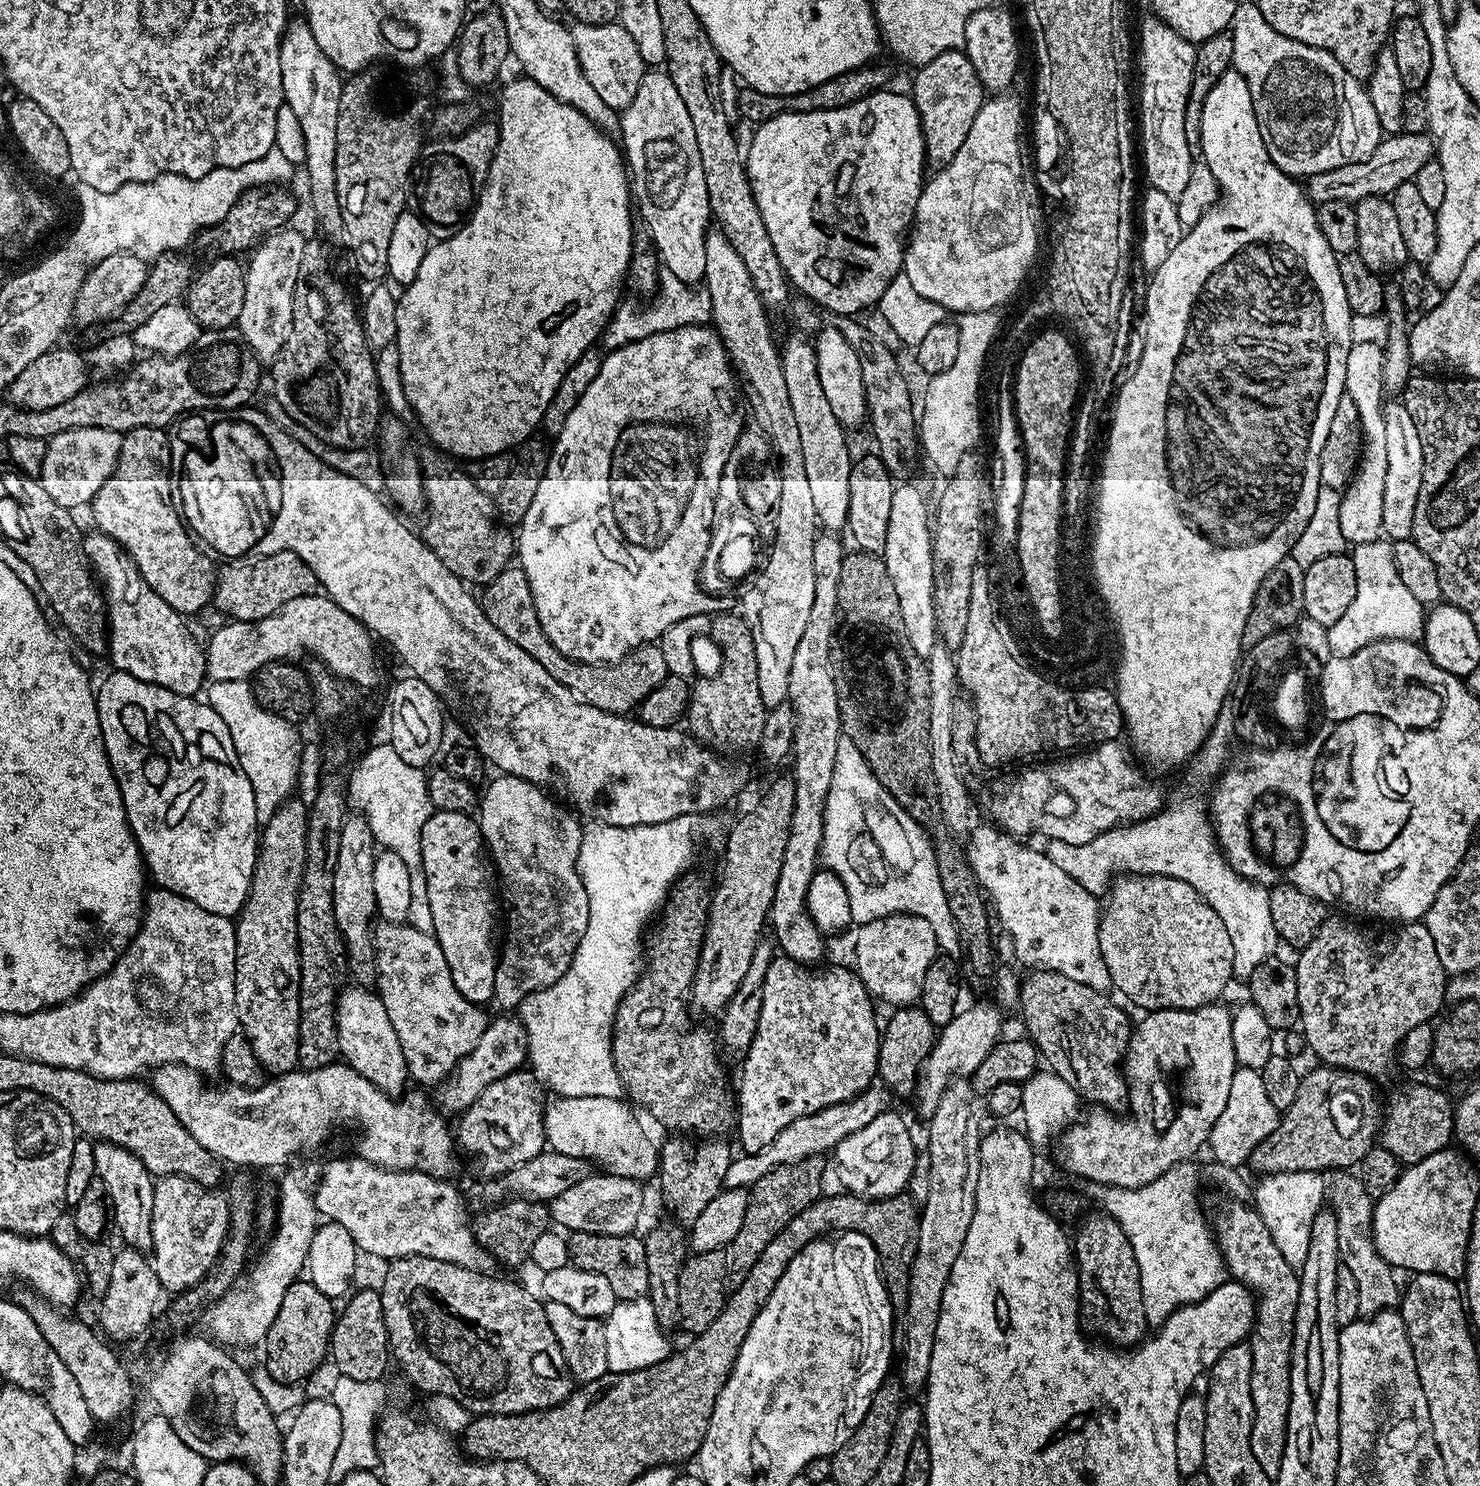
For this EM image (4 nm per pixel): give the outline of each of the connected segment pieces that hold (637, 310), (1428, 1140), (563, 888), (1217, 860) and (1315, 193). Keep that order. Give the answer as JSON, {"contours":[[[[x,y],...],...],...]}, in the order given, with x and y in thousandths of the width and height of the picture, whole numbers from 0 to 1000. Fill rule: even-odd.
{"contours":[[[[450,182],[445,186],[445,193],[440,200],[439,205],[432,205],[430,202],[422,201],[417,205],[416,209],[414,211],[414,215],[411,216],[407,224],[407,231],[409,235],[420,234],[426,230],[436,229],[439,225],[447,225],[448,223],[457,223],[461,222],[467,218],[478,219],[481,214],[480,206],[480,198],[475,193],[461,191],[455,184]]],[[[954,729],[952,732],[946,732],[944,735],[939,736],[938,740],[936,738],[936,750],[934,754],[934,761],[931,767],[934,772],[942,777],[942,779],[946,781],[947,784],[951,785],[961,782],[961,779],[966,779],[966,777],[972,777],[979,772],[982,769],[983,761],[982,743],[982,741],[978,741],[978,736],[965,729]]],[[[338,521],[336,522],[336,525],[333,526],[332,528],[330,529],[330,531],[328,532],[328,533],[326,533],[326,535],[324,536],[323,538],[323,554],[324,555],[324,561],[327,563],[327,567],[328,569],[329,573],[331,574],[331,578],[334,582],[334,586],[336,587],[336,595],[337,597],[339,598],[339,603],[340,605],[342,606],[342,627],[343,624],[343,633],[340,633],[339,637],[338,638],[338,647],[336,647],[336,653],[334,655],[334,673],[334,675],[336,676],[339,676],[339,679],[341,680],[349,680],[351,679],[351,676],[353,674],[354,674],[357,670],[358,670],[359,668],[365,668],[368,665],[370,665],[374,662],[374,661],[377,661],[377,658],[380,658],[380,655],[382,655],[382,653],[386,649],[386,646],[389,643],[389,640],[391,639],[391,634],[393,630],[396,627],[396,623],[397,622],[397,618],[399,618],[399,609],[397,606],[397,602],[396,602],[396,596],[393,596],[393,591],[392,590],[392,586],[391,585],[391,575],[392,574],[392,570],[393,569],[393,564],[395,563],[395,557],[393,557],[393,555],[391,555],[391,552],[389,552],[390,550],[387,548],[386,546],[383,543],[379,542],[368,531],[366,530],[364,528],[359,528],[357,525],[353,525],[353,524],[350,524],[349,522],[344,522],[343,521]]],[[[827,473],[824,480],[822,481],[820,489],[818,489],[818,494],[816,495],[812,503],[805,509],[805,511],[802,512],[802,517],[803,516],[808,521],[803,522],[801,526],[797,527],[793,534],[791,533],[787,542],[782,546],[776,549],[774,552],[764,552],[749,559],[743,560],[736,567],[726,568],[717,565],[709,566],[707,574],[714,583],[718,585],[734,599],[741,603],[745,602],[752,591],[757,589],[792,590],[801,594],[802,596],[807,597],[807,600],[819,610],[820,615],[823,615],[823,618],[826,618],[826,620],[832,628],[835,633],[832,655],[835,658],[838,658],[838,657],[843,658],[846,655],[847,650],[850,650],[851,647],[863,640],[864,631],[861,626],[861,620],[858,618],[857,598],[855,596],[848,595],[846,592],[836,590],[830,582],[824,571],[821,557],[819,557],[816,536],[814,533],[814,536],[812,534],[814,530],[815,532],[817,528],[828,519],[831,513],[830,512],[831,505],[835,498],[836,480],[836,477],[832,475],[832,473]]],[[[950,89],[939,91],[933,94],[932,98],[920,109],[912,109],[901,114],[893,114],[893,117],[883,119],[882,129],[887,138],[903,135],[916,137],[919,134],[926,132],[937,133],[946,124],[956,122],[958,114],[969,107],[969,94],[962,89]]]]}

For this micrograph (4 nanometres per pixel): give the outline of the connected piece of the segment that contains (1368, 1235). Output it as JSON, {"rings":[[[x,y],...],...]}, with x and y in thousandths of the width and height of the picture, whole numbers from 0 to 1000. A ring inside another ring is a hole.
{"rings":[[[908,787],[903,791],[896,799],[896,805],[899,808],[899,814],[904,822],[904,841],[905,850],[918,863],[918,879],[922,886],[930,885],[931,883],[941,882],[946,877],[947,864],[943,862],[944,857],[941,851],[931,844],[930,836],[927,832],[927,814],[928,806],[923,801],[918,791]]]}

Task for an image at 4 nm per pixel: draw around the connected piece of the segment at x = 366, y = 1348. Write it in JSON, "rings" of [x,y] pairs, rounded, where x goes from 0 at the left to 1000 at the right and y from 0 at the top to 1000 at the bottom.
{"rings":[[[252,866],[239,869],[234,873],[235,878],[232,881],[231,880],[229,881],[227,892],[224,894],[223,915],[227,917],[230,926],[250,931],[256,929],[256,926],[261,922],[262,918],[264,921],[262,896],[258,884],[256,869]]]}

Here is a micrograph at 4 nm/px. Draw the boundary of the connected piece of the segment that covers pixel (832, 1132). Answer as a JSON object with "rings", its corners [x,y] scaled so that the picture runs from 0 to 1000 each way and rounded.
{"rings":[[[591,728],[586,734],[576,738],[574,741],[564,742],[549,750],[537,753],[536,755],[534,755],[534,758],[531,758],[531,760],[528,760],[528,763],[526,763],[526,766],[523,766],[523,769],[520,769],[515,774],[498,777],[495,781],[493,787],[491,787],[489,799],[505,800],[509,795],[512,795],[515,790],[520,790],[522,786],[563,775],[569,766],[581,760],[586,756],[589,755],[593,750],[601,748],[603,744],[602,742],[604,742],[603,736],[597,731],[597,729]]]}

